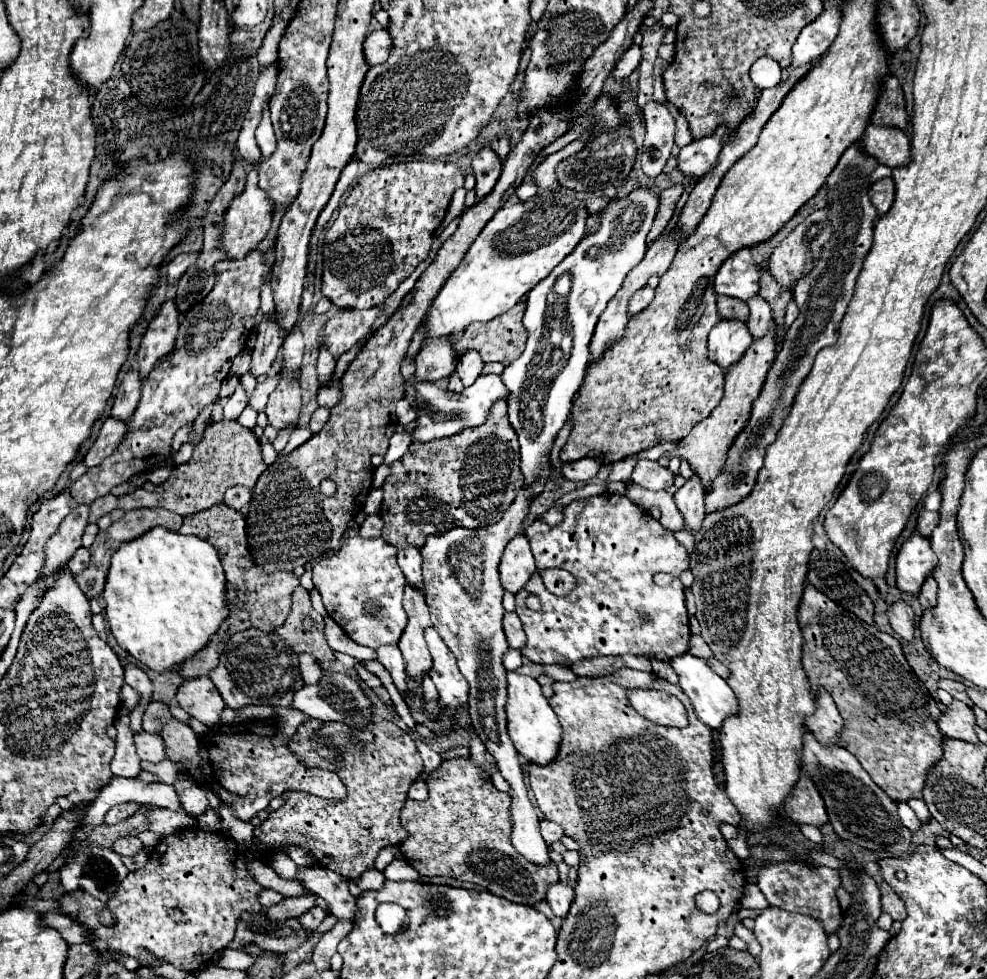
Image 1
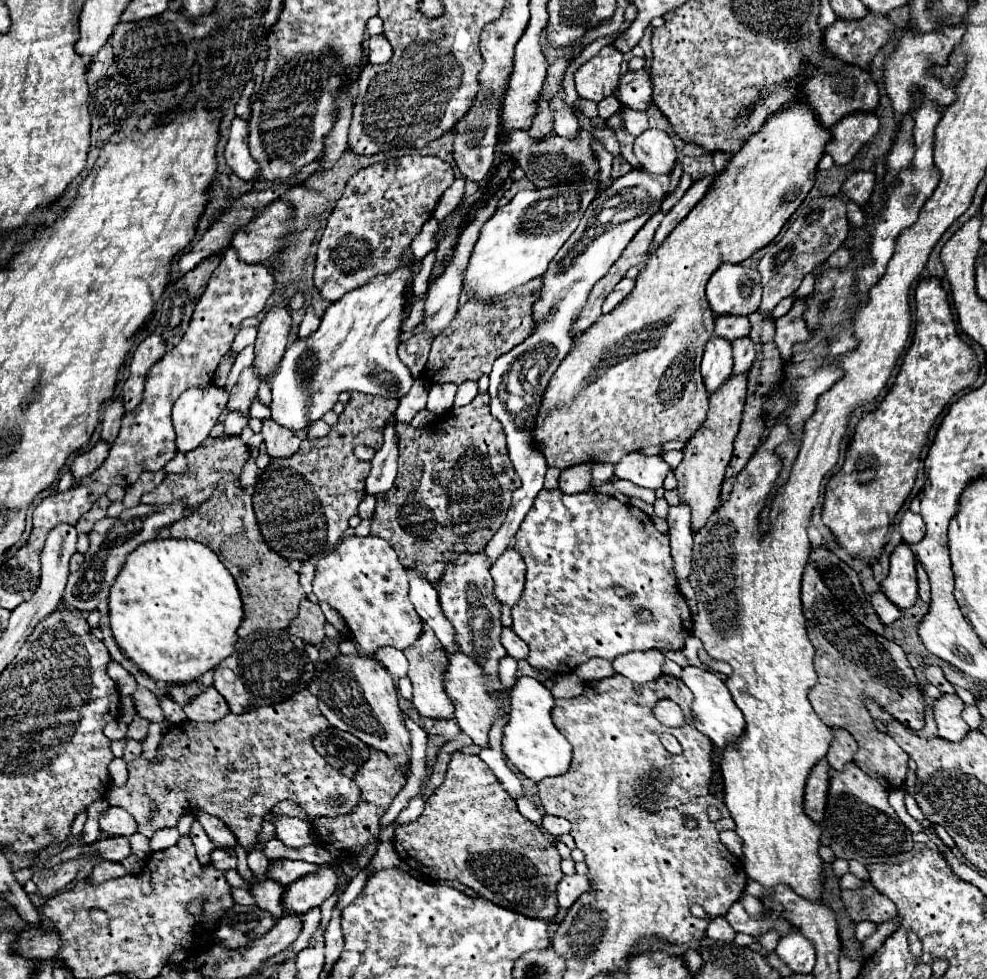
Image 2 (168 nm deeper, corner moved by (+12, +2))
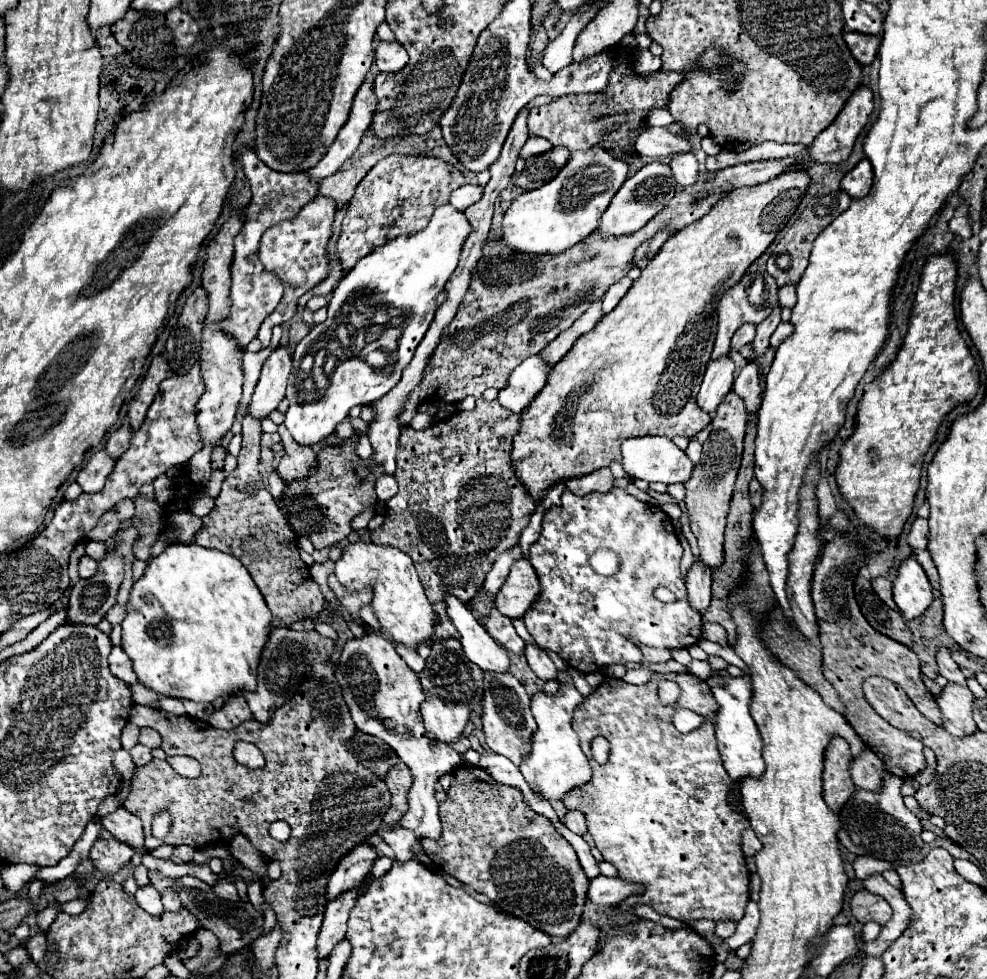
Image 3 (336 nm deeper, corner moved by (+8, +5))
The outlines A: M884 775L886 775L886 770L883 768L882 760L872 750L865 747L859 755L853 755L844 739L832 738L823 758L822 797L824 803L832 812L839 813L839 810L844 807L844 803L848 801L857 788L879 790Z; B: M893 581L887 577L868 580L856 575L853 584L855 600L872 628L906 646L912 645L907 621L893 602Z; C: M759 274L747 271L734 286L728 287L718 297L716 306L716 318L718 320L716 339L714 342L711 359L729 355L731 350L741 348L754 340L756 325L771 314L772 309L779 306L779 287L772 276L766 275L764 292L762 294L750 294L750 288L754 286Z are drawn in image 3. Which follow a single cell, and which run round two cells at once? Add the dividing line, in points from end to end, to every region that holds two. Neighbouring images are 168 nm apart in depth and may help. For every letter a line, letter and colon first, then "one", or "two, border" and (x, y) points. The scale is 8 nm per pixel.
A: two, border (853, 755), (848, 764), (848, 773), (851, 781), (857, 787)
B: two, border (871, 582), (870, 585), (873, 591), (890, 608), (896, 609)
C: two, border (755, 325), (751, 322), (743, 323), (731, 336), (731, 349)

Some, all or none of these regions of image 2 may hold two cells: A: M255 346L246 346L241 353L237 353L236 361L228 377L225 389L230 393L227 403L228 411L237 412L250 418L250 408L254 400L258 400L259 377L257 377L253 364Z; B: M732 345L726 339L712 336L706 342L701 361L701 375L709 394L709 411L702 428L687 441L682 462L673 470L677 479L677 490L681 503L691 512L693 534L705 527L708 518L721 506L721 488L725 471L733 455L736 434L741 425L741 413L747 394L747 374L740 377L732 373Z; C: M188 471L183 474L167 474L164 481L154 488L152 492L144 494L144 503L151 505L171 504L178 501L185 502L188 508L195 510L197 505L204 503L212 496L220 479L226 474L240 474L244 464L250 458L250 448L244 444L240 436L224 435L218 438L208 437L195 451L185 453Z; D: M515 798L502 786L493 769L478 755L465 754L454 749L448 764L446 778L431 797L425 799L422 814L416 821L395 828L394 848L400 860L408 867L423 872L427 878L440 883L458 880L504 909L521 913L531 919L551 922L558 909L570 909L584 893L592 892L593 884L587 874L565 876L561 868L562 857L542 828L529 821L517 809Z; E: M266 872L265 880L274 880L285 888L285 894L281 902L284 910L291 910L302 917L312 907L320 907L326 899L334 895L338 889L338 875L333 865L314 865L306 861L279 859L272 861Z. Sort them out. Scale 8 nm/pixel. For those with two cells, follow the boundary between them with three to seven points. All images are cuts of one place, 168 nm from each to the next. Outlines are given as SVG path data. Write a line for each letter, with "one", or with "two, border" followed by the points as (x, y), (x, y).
A: two, border (250, 366), (246, 367), (237, 376), (229, 392)
B: two, border (732, 373), (722, 385), (709, 394)
C: one
D: two, border (565, 876), (556, 887), (556, 899), (561, 907)
E: two, border (320, 868), (297, 878), (285, 888)

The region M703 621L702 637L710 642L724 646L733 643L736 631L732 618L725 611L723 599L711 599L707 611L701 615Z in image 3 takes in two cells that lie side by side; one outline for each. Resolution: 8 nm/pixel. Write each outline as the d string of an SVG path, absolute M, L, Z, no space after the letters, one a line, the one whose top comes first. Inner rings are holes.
M711 599L711 603L708 605L707 611L703 612L701 618L703 623L710 622L720 624L720 626L726 629L729 643L733 643L736 635L735 624L727 611L725 611L725 603L723 602L723 599Z
M710 622L703 623L703 632L701 638L716 644L720 644L720 646L724 646L729 643L726 629L720 626L720 624Z

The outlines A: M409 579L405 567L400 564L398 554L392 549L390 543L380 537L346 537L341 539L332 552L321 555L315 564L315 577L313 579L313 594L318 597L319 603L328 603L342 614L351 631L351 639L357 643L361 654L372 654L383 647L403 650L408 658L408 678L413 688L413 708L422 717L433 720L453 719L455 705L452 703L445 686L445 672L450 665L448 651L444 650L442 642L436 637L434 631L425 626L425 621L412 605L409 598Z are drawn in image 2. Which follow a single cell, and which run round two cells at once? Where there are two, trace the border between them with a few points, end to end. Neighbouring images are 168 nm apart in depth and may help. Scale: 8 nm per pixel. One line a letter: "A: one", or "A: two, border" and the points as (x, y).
A: two, border (425, 626), (418, 638), (403, 650)

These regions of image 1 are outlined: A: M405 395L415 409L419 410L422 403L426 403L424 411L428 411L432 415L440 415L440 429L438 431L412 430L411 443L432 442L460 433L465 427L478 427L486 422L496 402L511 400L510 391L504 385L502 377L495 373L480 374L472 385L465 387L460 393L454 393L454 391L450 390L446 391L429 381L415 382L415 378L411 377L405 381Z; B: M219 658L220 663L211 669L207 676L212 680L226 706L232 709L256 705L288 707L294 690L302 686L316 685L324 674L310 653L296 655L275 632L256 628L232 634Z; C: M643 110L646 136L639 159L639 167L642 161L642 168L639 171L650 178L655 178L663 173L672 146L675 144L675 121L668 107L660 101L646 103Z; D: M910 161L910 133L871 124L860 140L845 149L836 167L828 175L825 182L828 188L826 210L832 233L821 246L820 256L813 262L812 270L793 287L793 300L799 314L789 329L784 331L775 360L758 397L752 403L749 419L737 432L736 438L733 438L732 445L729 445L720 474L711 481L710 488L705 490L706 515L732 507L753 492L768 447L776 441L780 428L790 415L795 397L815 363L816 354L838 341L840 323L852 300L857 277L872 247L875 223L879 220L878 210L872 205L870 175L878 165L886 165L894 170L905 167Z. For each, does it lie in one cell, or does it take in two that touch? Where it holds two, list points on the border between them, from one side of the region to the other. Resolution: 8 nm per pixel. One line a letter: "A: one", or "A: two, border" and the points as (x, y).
A: one
B: two, border (299, 656), (297, 671), (303, 685)
C: one
D: two, border (859, 141), (869, 153), (881, 164)

